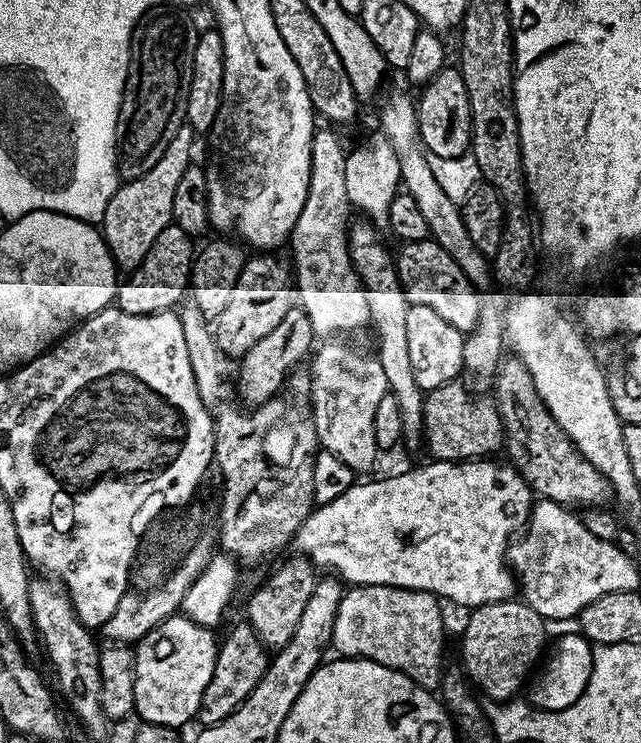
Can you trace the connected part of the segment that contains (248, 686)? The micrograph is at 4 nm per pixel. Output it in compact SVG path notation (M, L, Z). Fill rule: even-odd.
M247 622L234 625L229 630L228 637L219 641L214 662L214 674L202 694L198 713L198 720L201 720L199 723L204 726L217 724L230 714L234 714L234 710L238 710L238 706L242 706L242 702L246 702L250 690L254 690L254 686L258 686L258 682L262 682L268 669L269 659L269 649L265 648L263 642L256 637L254 630Z

